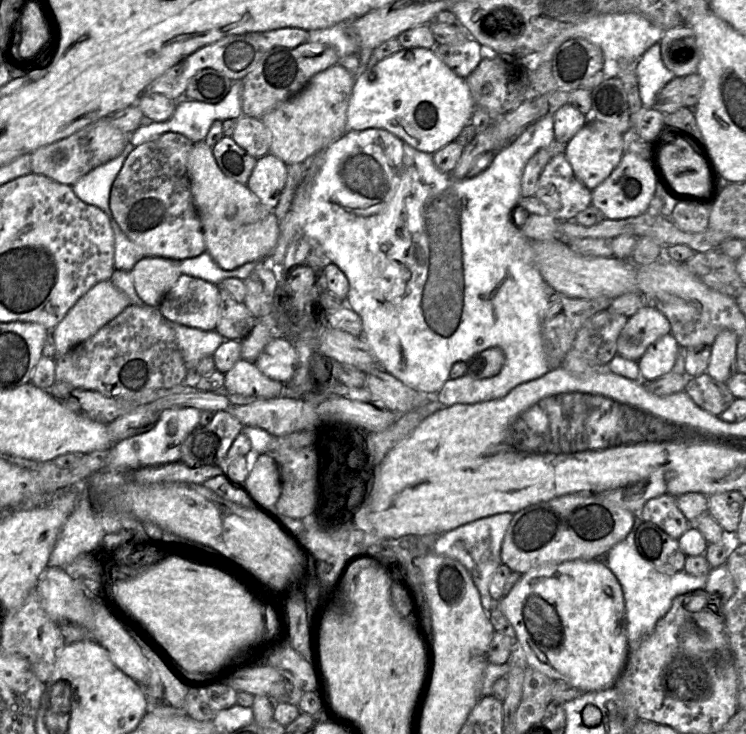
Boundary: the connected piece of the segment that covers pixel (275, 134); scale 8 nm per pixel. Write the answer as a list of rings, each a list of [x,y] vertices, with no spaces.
[[[335,64],[314,75],[299,93],[264,115],[261,120],[272,136],[270,153],[286,164],[302,163],[342,136],[354,82],[355,77],[345,67]]]

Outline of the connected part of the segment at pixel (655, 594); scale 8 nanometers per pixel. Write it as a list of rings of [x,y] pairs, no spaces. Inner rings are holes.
[[[636,514],[634,526],[626,538],[610,549],[606,559],[599,558],[616,575],[623,589],[629,653],[637,650],[643,639],[654,630],[657,622],[669,611],[676,596],[689,591],[704,589],[707,582],[706,574],[695,576],[684,570],[668,574],[645,560],[638,552],[635,544],[635,532],[641,522],[642,519],[639,514]]]

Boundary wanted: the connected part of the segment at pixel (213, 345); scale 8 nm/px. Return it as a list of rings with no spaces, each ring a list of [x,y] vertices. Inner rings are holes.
[[[173,322],[170,325],[189,370],[190,378],[193,377],[194,370],[202,358],[213,355],[222,343],[230,340],[220,335],[216,330],[204,331]]]

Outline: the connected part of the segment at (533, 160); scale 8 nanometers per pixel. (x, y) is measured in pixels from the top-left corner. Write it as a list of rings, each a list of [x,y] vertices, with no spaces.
[[[554,140],[550,145],[547,147],[539,149],[526,163],[522,177],[521,177],[521,197],[531,197],[534,196],[538,178],[546,166],[546,164],[557,154],[564,152],[565,153],[565,146],[566,144],[560,143]]]

